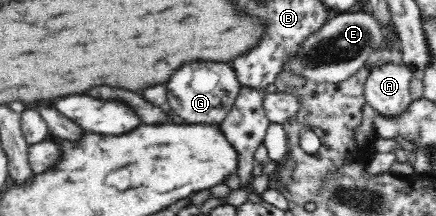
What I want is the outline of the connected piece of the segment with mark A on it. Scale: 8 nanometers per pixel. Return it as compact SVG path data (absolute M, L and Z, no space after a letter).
M405 64L373 66L364 83L366 103L383 116L398 116L411 103L413 69Z

